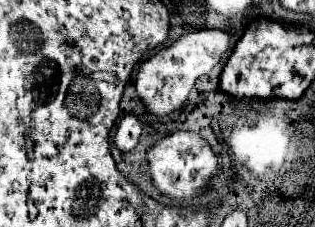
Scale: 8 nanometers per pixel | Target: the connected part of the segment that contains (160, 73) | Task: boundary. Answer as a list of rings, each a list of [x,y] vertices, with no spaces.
[[[200,29],[194,33],[182,35],[172,45],[160,49],[150,59],[146,59],[136,75],[134,87],[136,95],[142,101],[146,113],[154,117],[166,117],[174,111],[178,111],[184,101],[188,99],[188,93],[192,91],[194,83],[210,73],[210,69],[216,65],[223,53],[229,49],[230,34],[218,31],[218,29]]]

